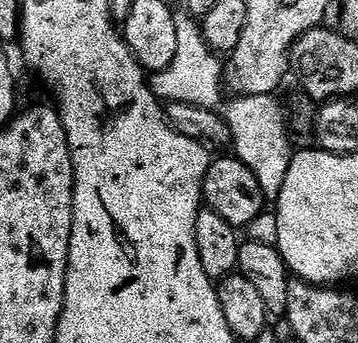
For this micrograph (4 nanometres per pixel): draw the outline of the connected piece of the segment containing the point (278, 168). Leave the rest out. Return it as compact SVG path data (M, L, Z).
M256 95L255 97L235 96L224 108L224 116L232 138L232 153L238 160L251 169L260 179L260 187L267 191L277 191L284 187L284 175L288 175L288 167L292 156L289 141L287 114L283 102L277 96Z

